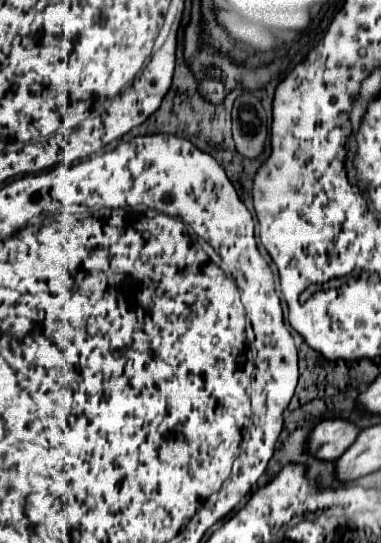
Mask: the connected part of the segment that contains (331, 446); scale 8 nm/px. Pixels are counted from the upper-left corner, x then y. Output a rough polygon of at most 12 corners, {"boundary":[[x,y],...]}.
{"boundary":[[325,419],[311,431],[309,451],[337,459],[355,443],[353,421]]}

